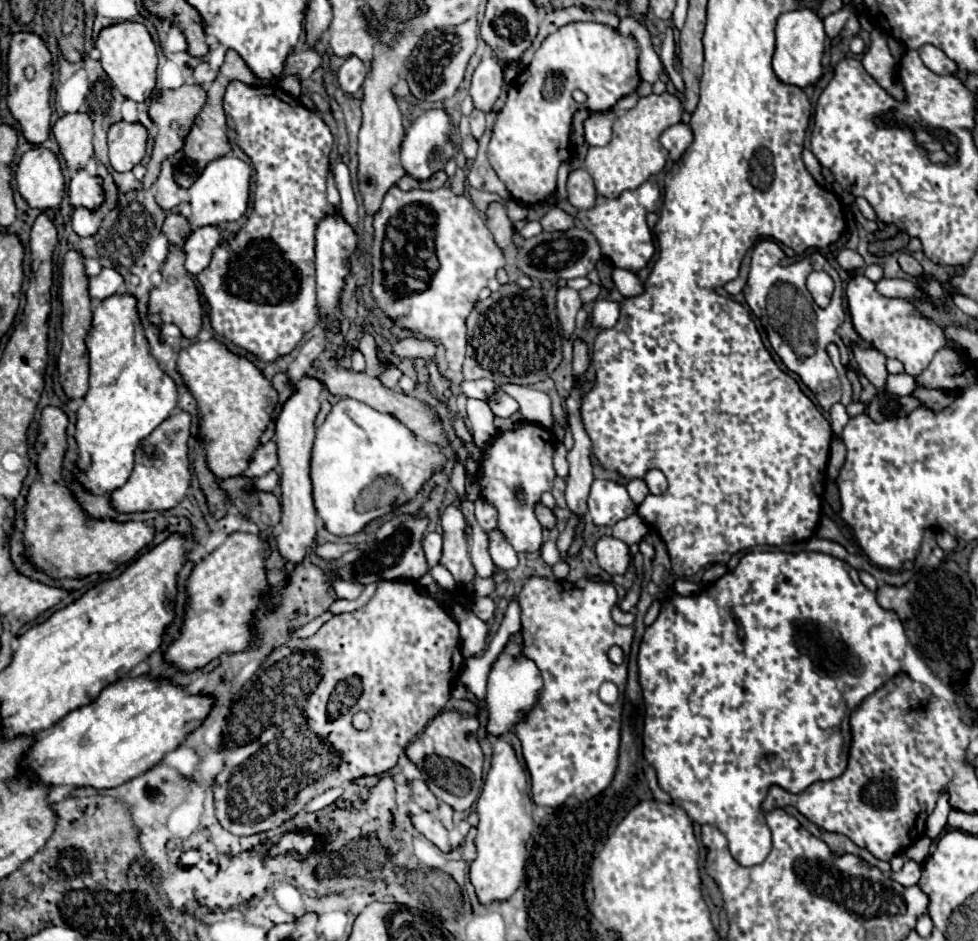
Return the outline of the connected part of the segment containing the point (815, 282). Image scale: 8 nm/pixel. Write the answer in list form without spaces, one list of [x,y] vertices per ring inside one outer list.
[[[814,271],[814,273],[810,273],[806,285],[808,285],[808,291],[812,293],[812,297],[814,297],[814,301],[816,301],[818,305],[830,301],[834,283],[832,283],[832,279],[828,277],[828,273],[824,273],[824,271]]]

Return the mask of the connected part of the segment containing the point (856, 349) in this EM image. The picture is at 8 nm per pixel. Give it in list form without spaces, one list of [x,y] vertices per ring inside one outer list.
[[[852,343],[850,349],[852,349],[856,363],[860,365],[860,371],[870,381],[874,381],[880,391],[884,391],[884,381],[886,381],[886,375],[888,375],[888,371],[884,369],[884,365],[886,365],[884,355],[880,351],[876,351],[874,347],[862,347],[858,343]]]

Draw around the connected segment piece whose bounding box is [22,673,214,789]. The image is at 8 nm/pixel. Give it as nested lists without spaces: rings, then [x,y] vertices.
[[[144,673],[138,677],[118,679],[116,683],[102,689],[98,699],[94,699],[90,705],[68,713],[52,729],[42,733],[40,739],[32,743],[28,755],[22,757],[22,767],[32,769],[44,785],[90,785],[96,789],[118,787],[124,781],[130,781],[132,777],[146,773],[156,763],[160,763],[166,753],[174,751],[194,729],[198,729],[204,723],[204,719],[212,711],[212,705],[212,695],[188,693],[184,687],[174,685],[162,677],[150,677]]]

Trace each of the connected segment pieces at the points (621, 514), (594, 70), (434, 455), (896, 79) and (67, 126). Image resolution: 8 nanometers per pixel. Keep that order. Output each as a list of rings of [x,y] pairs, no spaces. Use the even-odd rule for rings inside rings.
[[[594,479],[588,497],[588,513],[596,525],[612,527],[620,519],[630,517],[634,509],[636,505],[624,485],[608,479]]]
[[[576,21],[560,27],[556,33],[548,35],[540,49],[536,51],[532,63],[520,73],[510,89],[508,99],[502,111],[496,117],[492,127],[492,139],[488,145],[488,161],[496,175],[506,183],[512,197],[522,205],[536,205],[546,201],[556,191],[556,173],[564,159],[570,159],[572,141],[570,141],[570,123],[572,115],[580,105],[572,99],[576,89],[584,91],[588,101],[582,105],[588,111],[608,111],[618,99],[630,95],[640,85],[638,75],[638,41],[632,35],[622,35],[618,29],[592,23],[592,21]]]
[[[342,399],[332,405],[326,421],[316,429],[316,441],[312,447],[310,477],[314,485],[314,505],[318,517],[324,519],[324,527],[330,533],[354,535],[362,531],[372,519],[382,517],[390,513],[390,509],[398,507],[394,505],[396,497],[404,503],[414,499],[418,491],[424,489],[426,481],[444,469],[446,461],[448,459],[442,451],[438,451],[428,441],[418,439],[394,415],[380,413],[356,399]],[[378,477],[380,485],[370,485]],[[366,485],[370,485],[372,491],[364,491],[360,495]]]
[[[874,29],[870,33],[872,37],[872,45],[870,49],[864,53],[862,57],[862,65],[864,69],[898,101],[906,101],[906,91],[902,87],[900,75],[898,75],[898,63],[894,61],[894,57],[888,51],[886,45],[886,35],[880,33],[878,29]]]
[[[68,113],[62,115],[52,127],[66,165],[72,171],[84,169],[92,159],[92,119],[88,113]]]

